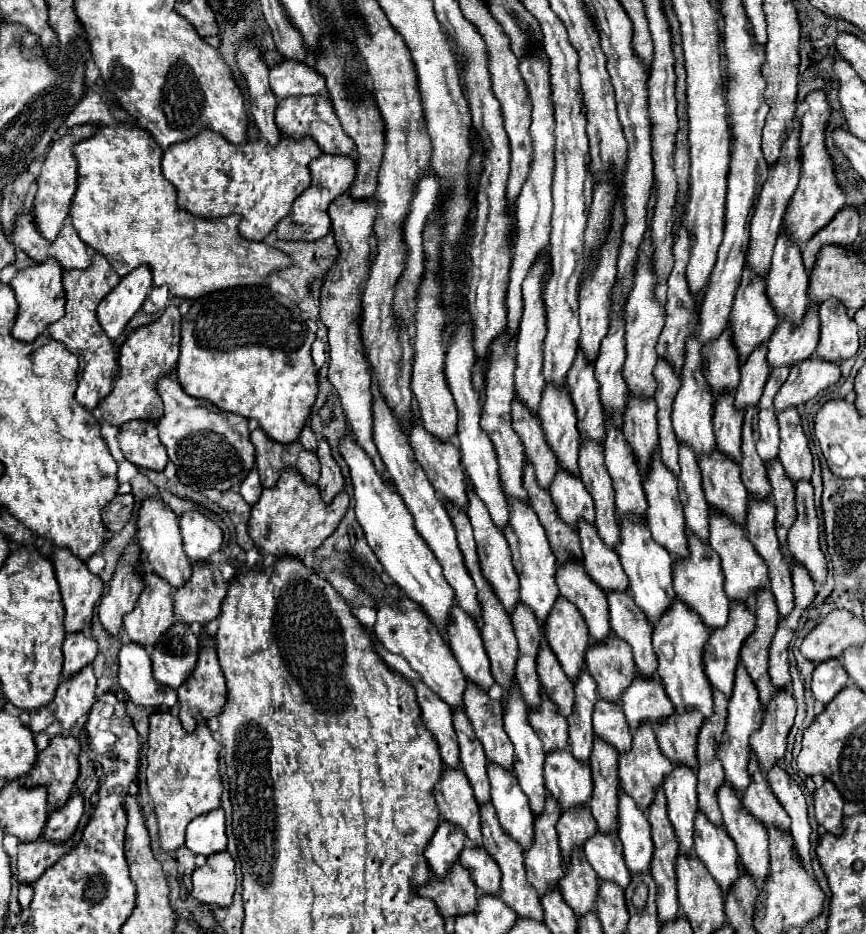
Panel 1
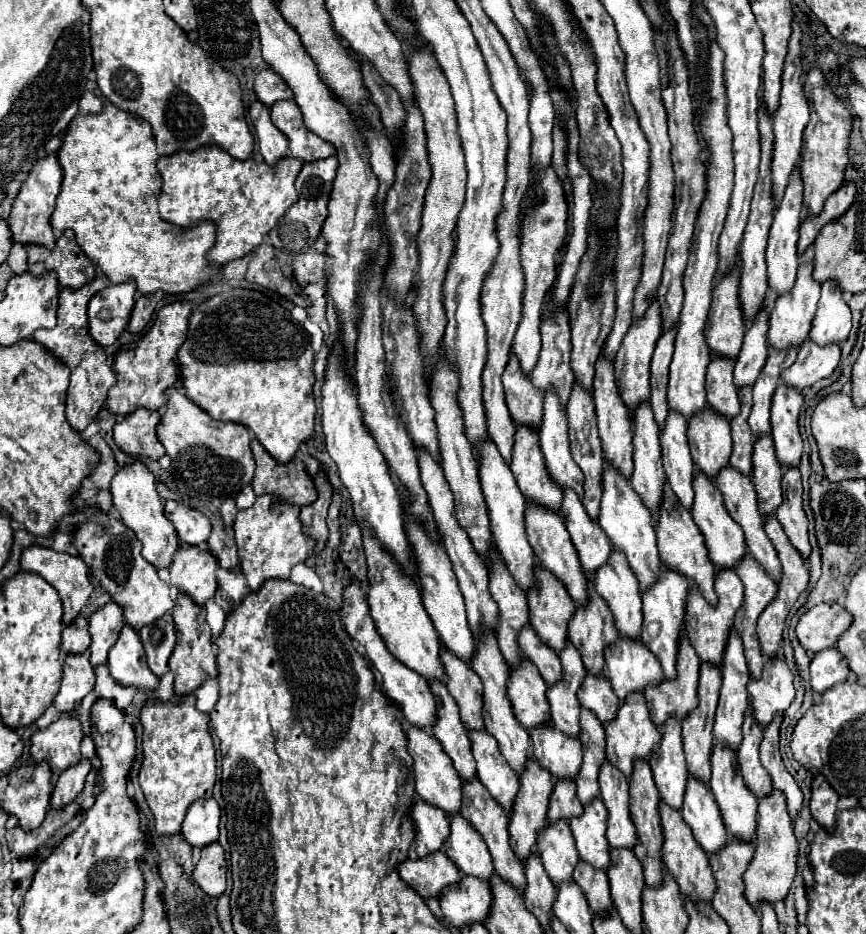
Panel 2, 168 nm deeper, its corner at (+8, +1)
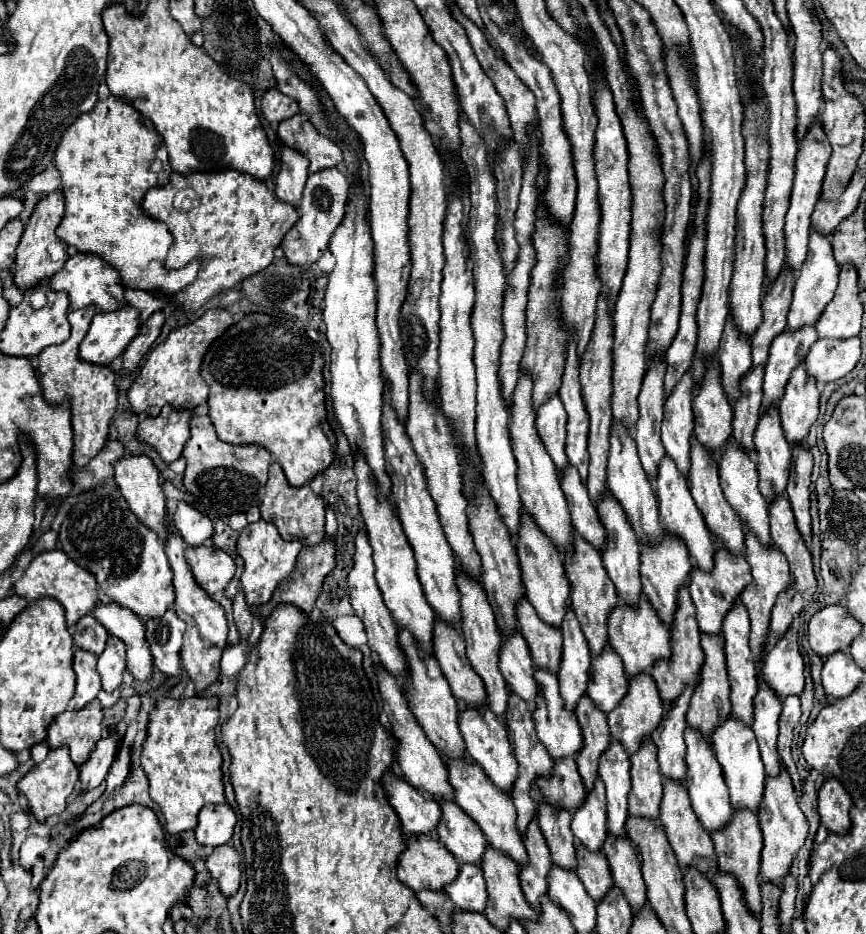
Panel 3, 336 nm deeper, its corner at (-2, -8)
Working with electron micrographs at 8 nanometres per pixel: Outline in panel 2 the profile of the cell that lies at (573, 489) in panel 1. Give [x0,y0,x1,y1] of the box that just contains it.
[539,388,583,496]

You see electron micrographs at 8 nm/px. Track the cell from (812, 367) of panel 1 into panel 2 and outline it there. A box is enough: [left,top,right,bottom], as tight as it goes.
[781,340,841,390]

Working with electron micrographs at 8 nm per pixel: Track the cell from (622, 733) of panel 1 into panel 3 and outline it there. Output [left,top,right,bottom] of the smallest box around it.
[587,645,629,713]

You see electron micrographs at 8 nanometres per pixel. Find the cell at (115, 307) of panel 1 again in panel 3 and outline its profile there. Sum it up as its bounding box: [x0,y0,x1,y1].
[79,305,139,365]

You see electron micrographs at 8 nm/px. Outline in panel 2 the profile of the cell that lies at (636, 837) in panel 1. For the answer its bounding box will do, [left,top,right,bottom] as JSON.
[599,760,637,848]

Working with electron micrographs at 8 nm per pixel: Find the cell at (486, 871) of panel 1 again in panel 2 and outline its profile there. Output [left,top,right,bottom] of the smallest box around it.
[443,814,495,880]

